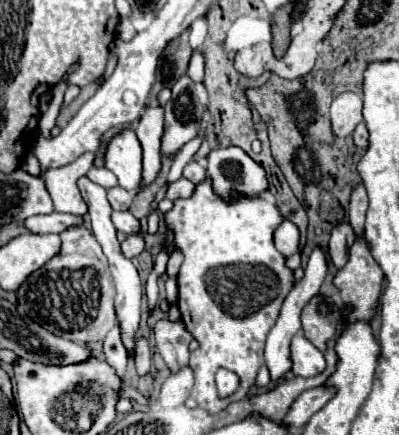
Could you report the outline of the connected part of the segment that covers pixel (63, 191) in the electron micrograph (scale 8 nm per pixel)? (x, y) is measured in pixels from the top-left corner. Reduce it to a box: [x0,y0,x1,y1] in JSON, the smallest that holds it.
[44,153,94,215]

